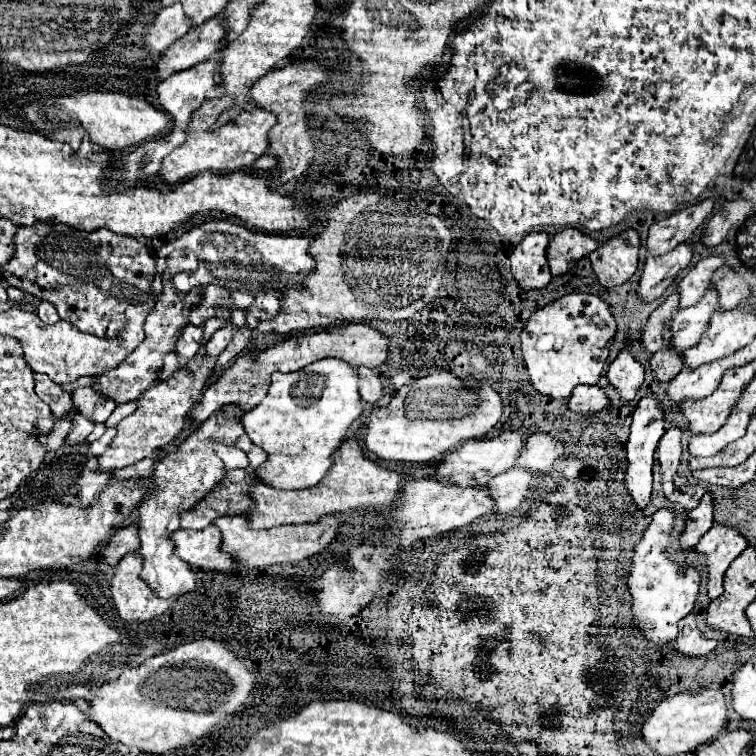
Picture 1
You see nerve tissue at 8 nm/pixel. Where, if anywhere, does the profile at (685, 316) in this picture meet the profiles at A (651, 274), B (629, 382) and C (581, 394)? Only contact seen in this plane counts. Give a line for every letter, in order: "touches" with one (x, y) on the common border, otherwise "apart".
A: apart
B: apart
C: apart

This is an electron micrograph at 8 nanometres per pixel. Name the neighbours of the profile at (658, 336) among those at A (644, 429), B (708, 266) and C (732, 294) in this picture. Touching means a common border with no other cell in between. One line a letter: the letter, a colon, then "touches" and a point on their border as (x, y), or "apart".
A: apart
B: touches (678, 299)
C: apart

